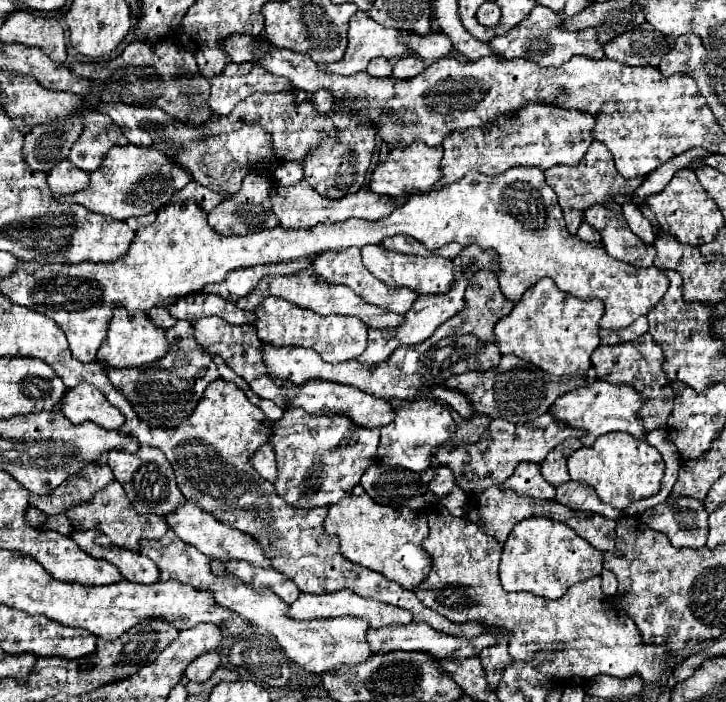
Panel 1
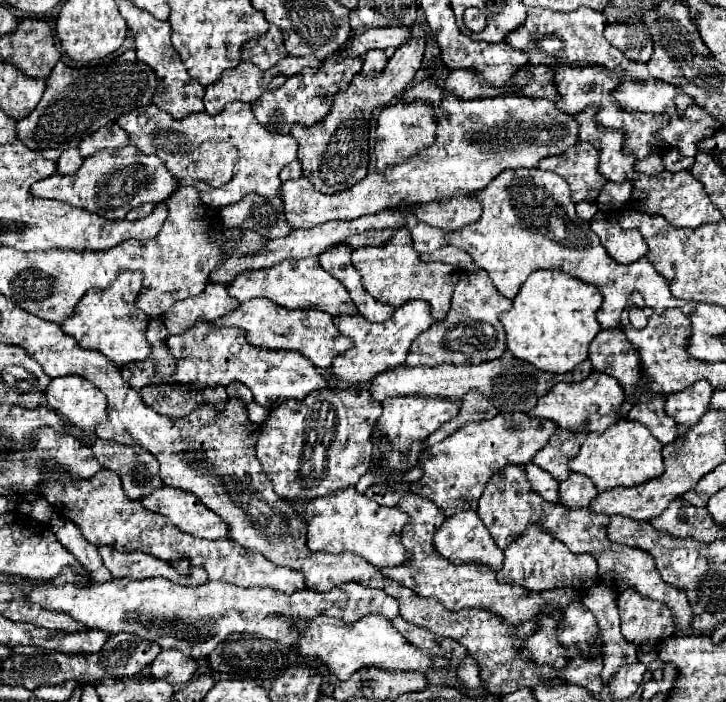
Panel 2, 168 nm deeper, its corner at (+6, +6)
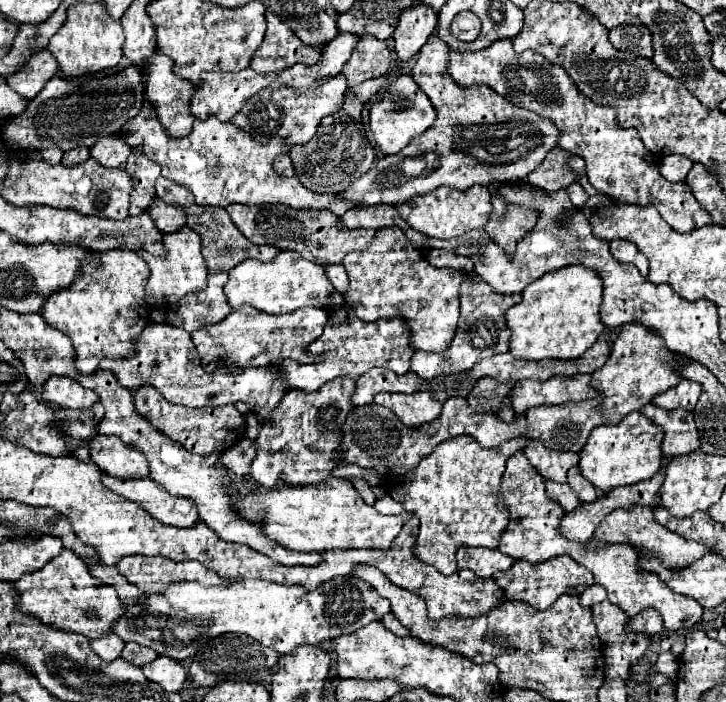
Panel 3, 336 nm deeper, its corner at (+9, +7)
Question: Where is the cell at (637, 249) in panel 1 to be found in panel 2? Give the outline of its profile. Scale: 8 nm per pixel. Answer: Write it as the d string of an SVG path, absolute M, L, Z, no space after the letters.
M597 211L597 215L591 221L591 229L599 235L603 247L607 253L623 265L635 263L641 257L647 255L647 243L641 237L639 231L621 231L615 217L607 217L603 211Z

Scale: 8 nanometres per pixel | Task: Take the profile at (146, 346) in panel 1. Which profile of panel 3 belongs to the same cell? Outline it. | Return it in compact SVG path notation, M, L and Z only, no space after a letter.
M110 250L100 254L100 260L102 268L86 260L82 276L68 288L54 292L42 308L44 320L72 340L76 368L82 374L94 372L104 358L134 358L134 338L150 320L148 306L144 304L144 286L150 276L146 262L130 250Z

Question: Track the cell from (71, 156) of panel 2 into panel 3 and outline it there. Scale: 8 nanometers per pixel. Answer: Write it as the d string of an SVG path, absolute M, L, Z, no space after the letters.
M78 146L78 148L72 148L72 150L64 152L64 156L62 156L62 164L64 164L64 166L76 166L76 164L88 160L88 158L90 158L88 148L86 148L86 146Z

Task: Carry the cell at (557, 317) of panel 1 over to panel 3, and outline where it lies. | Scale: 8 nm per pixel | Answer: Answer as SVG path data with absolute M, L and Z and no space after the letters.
M572 264L556 272L548 272L546 276L528 284L526 290L522 290L522 302L506 312L506 326L512 332L510 354L514 354L514 358L530 358L530 360L580 358L598 340L598 336L604 330L598 312L600 304L602 304L602 278L598 278L594 270L584 268L580 264Z

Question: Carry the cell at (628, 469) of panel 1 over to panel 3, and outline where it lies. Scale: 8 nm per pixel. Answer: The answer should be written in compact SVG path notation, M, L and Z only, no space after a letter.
M630 412L622 418L620 424L598 426L590 432L588 442L580 452L578 468L582 470L582 476L602 492L608 492L618 486L636 484L640 480L652 478L660 470L660 460L662 460L660 442L662 442L662 430L654 426L654 422L650 422L640 412Z

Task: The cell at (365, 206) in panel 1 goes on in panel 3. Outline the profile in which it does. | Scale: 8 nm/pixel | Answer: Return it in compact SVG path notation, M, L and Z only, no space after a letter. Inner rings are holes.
M440 38L428 40L412 60L412 78L430 102L438 106L436 122L422 136L410 140L410 144L398 154L380 158L376 166L354 180L342 194L338 194L338 198L352 200L356 208L376 204L398 206L418 194L428 194L438 186L468 190L476 184L488 186L490 182L516 182L524 180L558 144L560 130L550 120L512 104L488 86L460 88L448 74L446 64L448 46ZM406 160L414 164L412 172L404 170Z

